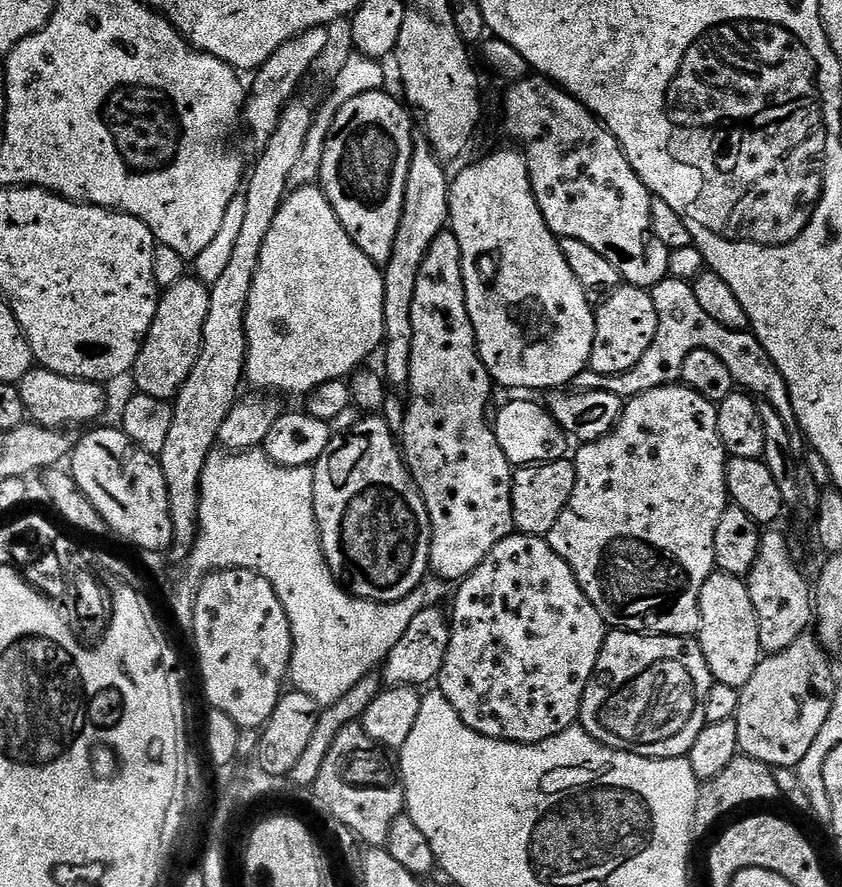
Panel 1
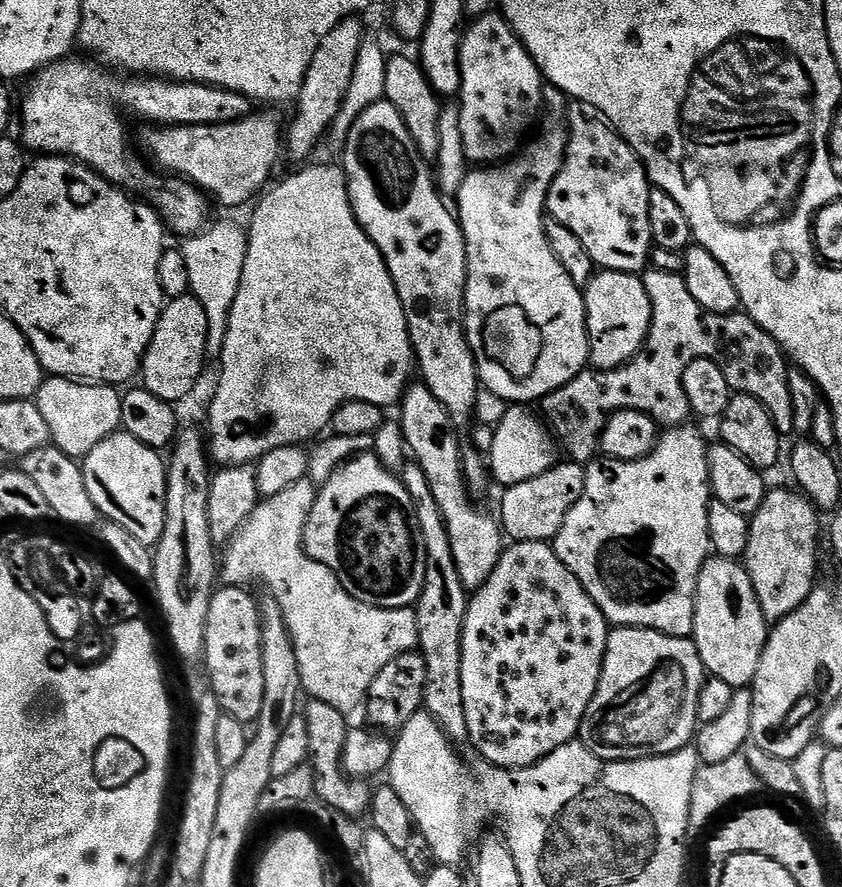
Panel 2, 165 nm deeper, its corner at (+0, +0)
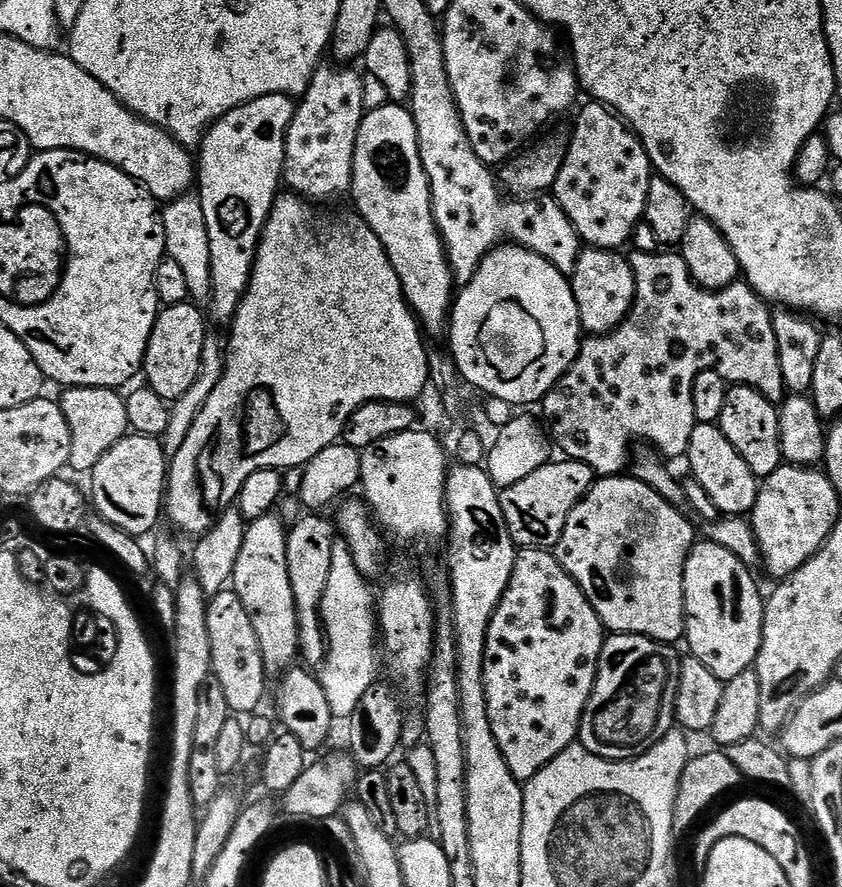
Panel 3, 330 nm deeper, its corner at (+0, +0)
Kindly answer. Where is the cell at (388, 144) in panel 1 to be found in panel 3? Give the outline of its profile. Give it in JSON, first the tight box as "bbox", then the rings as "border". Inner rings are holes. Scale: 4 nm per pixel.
{"bbox":[352,102,454,333],"border":[[[389,102],[381,108],[365,111],[364,121],[358,130],[358,142],[354,152],[354,174],[352,190],[355,211],[378,234],[398,278],[402,282],[404,296],[408,306],[416,313],[419,323],[432,332],[443,333],[450,320],[454,303],[454,281],[452,267],[448,264],[448,254],[444,250],[444,240],[436,228],[432,216],[432,188],[428,184],[428,175],[422,166],[418,134],[414,126],[411,111],[403,103]]]}

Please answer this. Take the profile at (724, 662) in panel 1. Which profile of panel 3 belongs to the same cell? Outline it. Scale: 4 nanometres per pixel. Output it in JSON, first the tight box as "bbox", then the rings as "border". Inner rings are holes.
{"bbox":[684,539,765,680],"border":[[[705,539],[692,545],[684,571],[684,615],[687,651],[720,680],[753,667],[764,641],[765,597],[752,577],[753,569],[730,550]]]}

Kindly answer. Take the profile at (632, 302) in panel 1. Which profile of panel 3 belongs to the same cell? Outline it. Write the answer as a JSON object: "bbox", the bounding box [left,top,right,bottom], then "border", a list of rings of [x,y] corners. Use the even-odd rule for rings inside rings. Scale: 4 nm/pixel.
{"bbox":[570,247,636,336],"border":[[[585,247],[578,258],[578,266],[570,278],[572,293],[578,302],[580,327],[588,336],[604,336],[615,330],[628,317],[632,303],[636,301],[636,279],[632,273],[632,261],[627,255],[607,248]]]}

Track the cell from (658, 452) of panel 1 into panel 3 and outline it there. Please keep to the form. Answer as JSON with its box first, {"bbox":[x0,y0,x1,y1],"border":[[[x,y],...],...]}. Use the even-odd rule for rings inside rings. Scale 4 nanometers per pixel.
{"bbox":[554,474,698,645],"border":[[[632,474],[606,476],[597,479],[578,506],[570,510],[566,530],[562,530],[554,555],[586,594],[590,606],[594,606],[609,633],[648,636],[661,644],[675,645],[676,639],[679,636],[681,639],[686,632],[684,571],[692,545],[698,540],[698,532],[696,536],[692,525],[691,519]]]}

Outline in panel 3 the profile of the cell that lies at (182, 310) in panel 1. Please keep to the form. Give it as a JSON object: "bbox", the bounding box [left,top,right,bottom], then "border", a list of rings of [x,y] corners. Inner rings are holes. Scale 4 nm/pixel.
{"bbox":[142,303,206,402],"border":[[[195,303],[170,304],[161,307],[156,315],[154,330],[146,346],[142,376],[145,376],[147,387],[152,388],[164,400],[174,402],[194,386],[198,370],[202,366],[202,346],[206,329],[204,316]]]}

